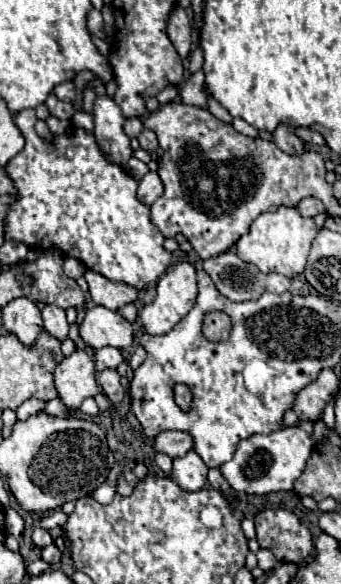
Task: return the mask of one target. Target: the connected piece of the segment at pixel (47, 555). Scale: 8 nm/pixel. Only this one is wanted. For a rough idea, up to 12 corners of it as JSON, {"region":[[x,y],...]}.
{"region":[[55,544],[43,548],[41,558],[49,564],[61,562],[61,550]]}

